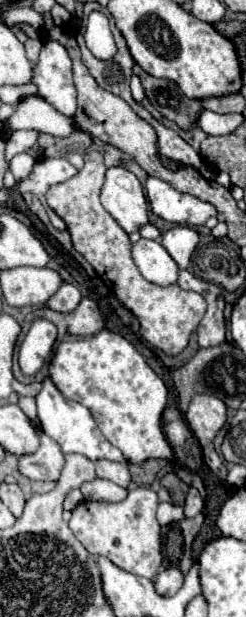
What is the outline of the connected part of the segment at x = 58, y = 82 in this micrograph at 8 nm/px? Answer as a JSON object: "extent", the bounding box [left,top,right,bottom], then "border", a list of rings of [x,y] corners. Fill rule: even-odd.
{"extent":[33,42,77,116],"border":[[[47,42],[41,48],[39,60],[33,68],[33,80],[39,98],[57,108],[65,116],[73,116],[77,110],[77,92],[73,86],[71,58],[57,42]]]}

